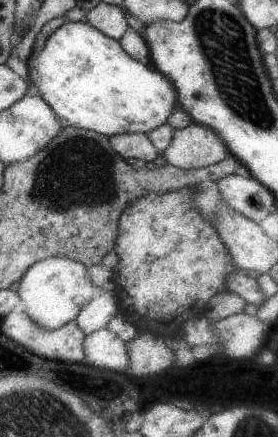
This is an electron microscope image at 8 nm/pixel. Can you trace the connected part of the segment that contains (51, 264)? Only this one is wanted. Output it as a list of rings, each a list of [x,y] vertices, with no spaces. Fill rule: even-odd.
[[[46,257],[28,267],[19,280],[18,298],[24,304],[24,312],[40,327],[53,331],[68,321],[74,320],[76,313],[98,293],[86,273],[86,266],[64,257]]]

